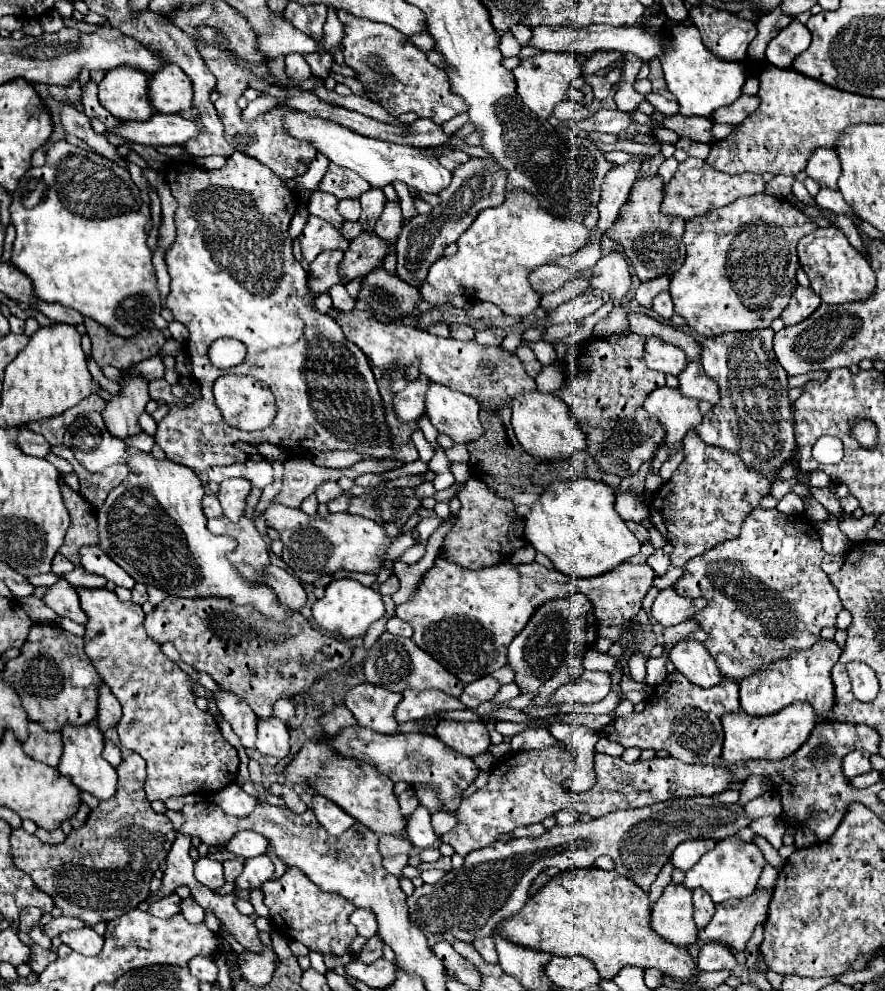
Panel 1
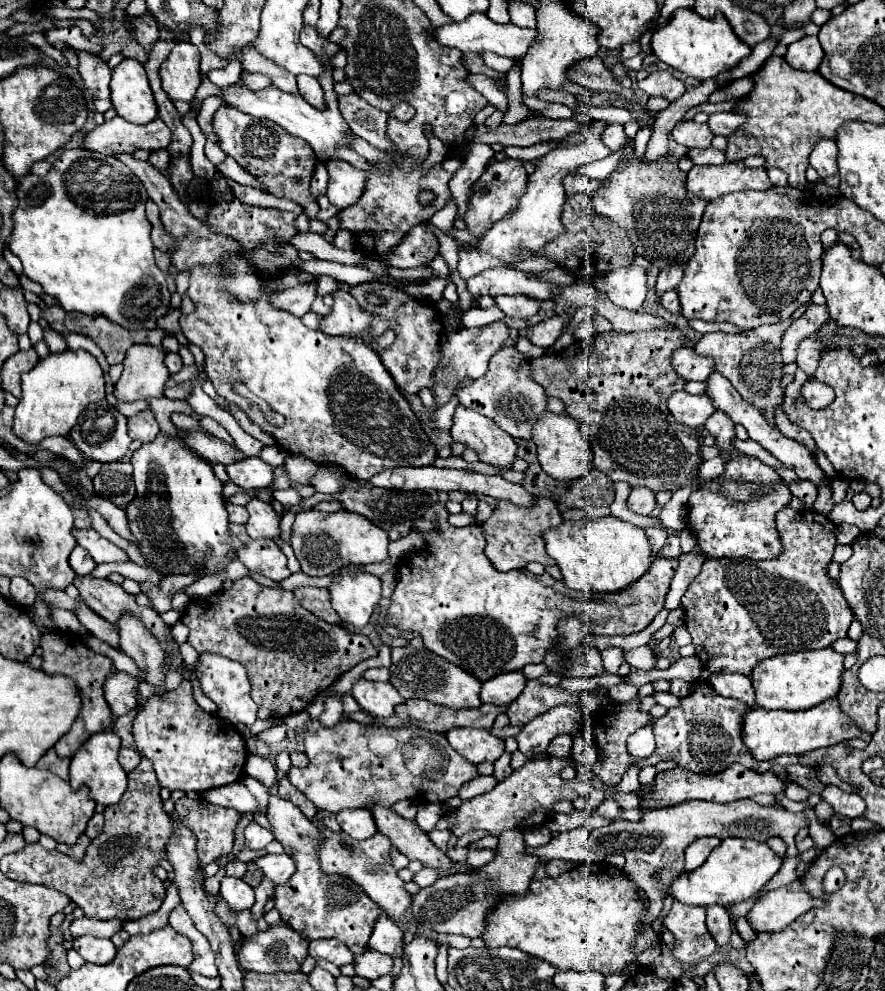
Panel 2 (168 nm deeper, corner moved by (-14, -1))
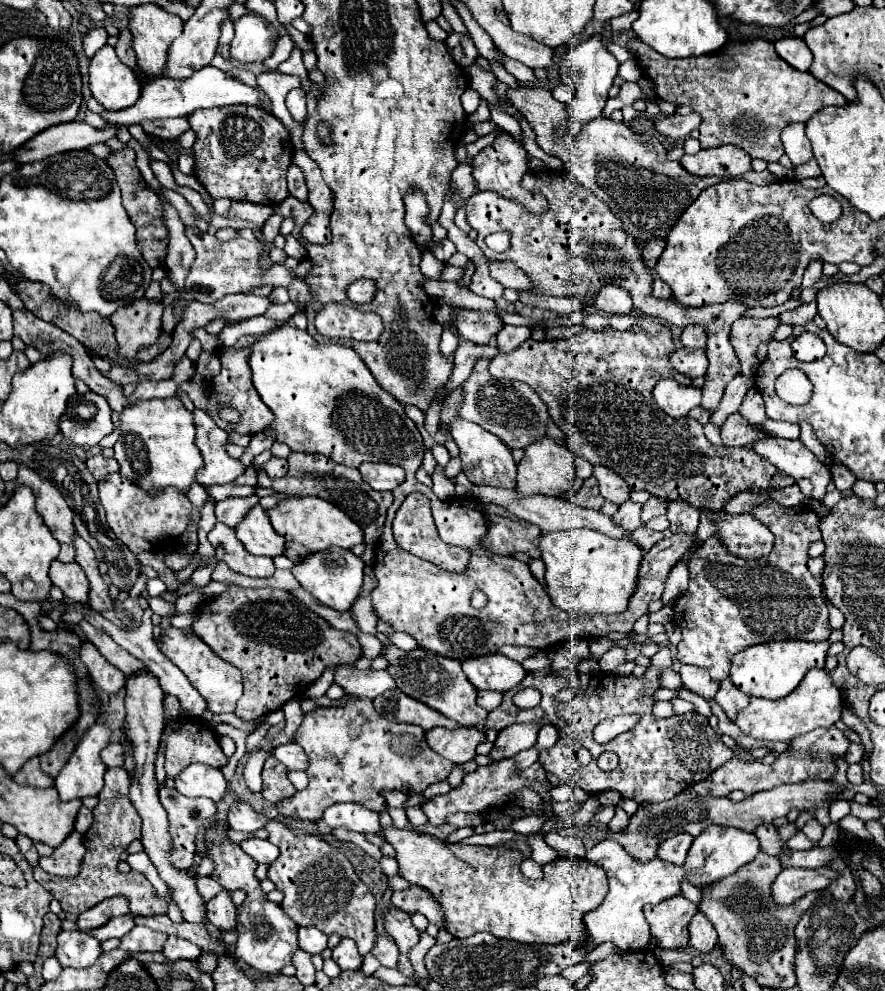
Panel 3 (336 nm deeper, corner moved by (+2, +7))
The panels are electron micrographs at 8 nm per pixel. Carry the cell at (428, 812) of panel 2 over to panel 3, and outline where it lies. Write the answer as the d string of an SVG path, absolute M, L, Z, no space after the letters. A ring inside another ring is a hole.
M392 790L392 792L384 792L382 794L386 798L386 804L390 808L404 808L404 804L408 802L408 796L404 792L398 792L398 790Z

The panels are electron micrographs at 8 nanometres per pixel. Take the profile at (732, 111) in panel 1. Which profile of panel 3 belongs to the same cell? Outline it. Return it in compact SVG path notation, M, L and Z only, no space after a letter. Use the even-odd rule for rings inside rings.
M692 112L688 116L672 114L672 116L666 116L666 118L658 120L654 126L662 136L684 138L684 136L688 136L692 130L696 130L700 126L700 114L696 114L696 112Z

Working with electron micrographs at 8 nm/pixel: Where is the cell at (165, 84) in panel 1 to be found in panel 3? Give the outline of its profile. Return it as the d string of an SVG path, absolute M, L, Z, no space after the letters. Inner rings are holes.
M142 4L142 6L132 8L128 28L134 36L132 46L134 46L134 52L138 58L138 68L148 78L164 78L164 68L168 62L168 48L172 46L172 40L176 40L180 36L182 20L176 14L170 14L156 4Z

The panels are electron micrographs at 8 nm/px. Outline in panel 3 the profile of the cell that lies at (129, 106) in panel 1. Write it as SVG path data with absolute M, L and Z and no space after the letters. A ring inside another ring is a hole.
M112 46L100 48L90 60L90 90L106 110L120 110L136 104L140 82L134 72L120 62Z

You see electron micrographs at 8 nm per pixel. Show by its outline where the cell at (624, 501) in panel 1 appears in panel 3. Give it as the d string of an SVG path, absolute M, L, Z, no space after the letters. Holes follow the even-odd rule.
M594 466L594 476L600 484L600 494L614 502L614 504L624 504L626 500L630 500L630 488L624 480L620 480L620 476L604 466Z

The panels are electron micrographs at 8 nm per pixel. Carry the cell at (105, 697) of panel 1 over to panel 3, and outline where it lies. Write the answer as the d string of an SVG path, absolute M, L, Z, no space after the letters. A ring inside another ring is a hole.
M84 642L82 648L80 648L80 660L82 664L86 666L94 686L106 694L116 694L118 690L124 688L124 674L112 666L100 652L94 644L90 642Z

